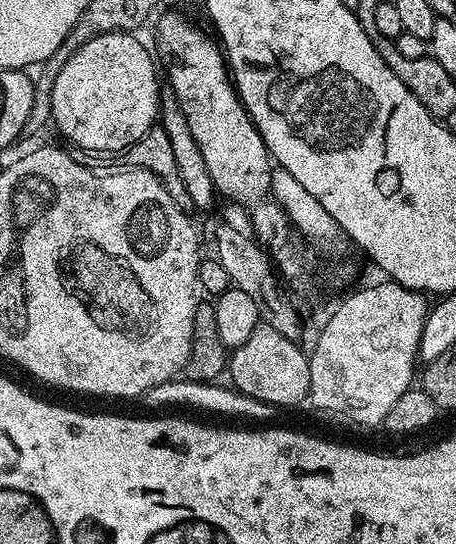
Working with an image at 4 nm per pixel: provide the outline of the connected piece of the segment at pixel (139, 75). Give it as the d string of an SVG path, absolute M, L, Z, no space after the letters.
M127 31L103 33L87 41L59 69L55 89L51 89L51 123L63 138L70 139L73 147L94 153L124 153L158 122L159 67L151 51L149 56L148 49L137 38Z

